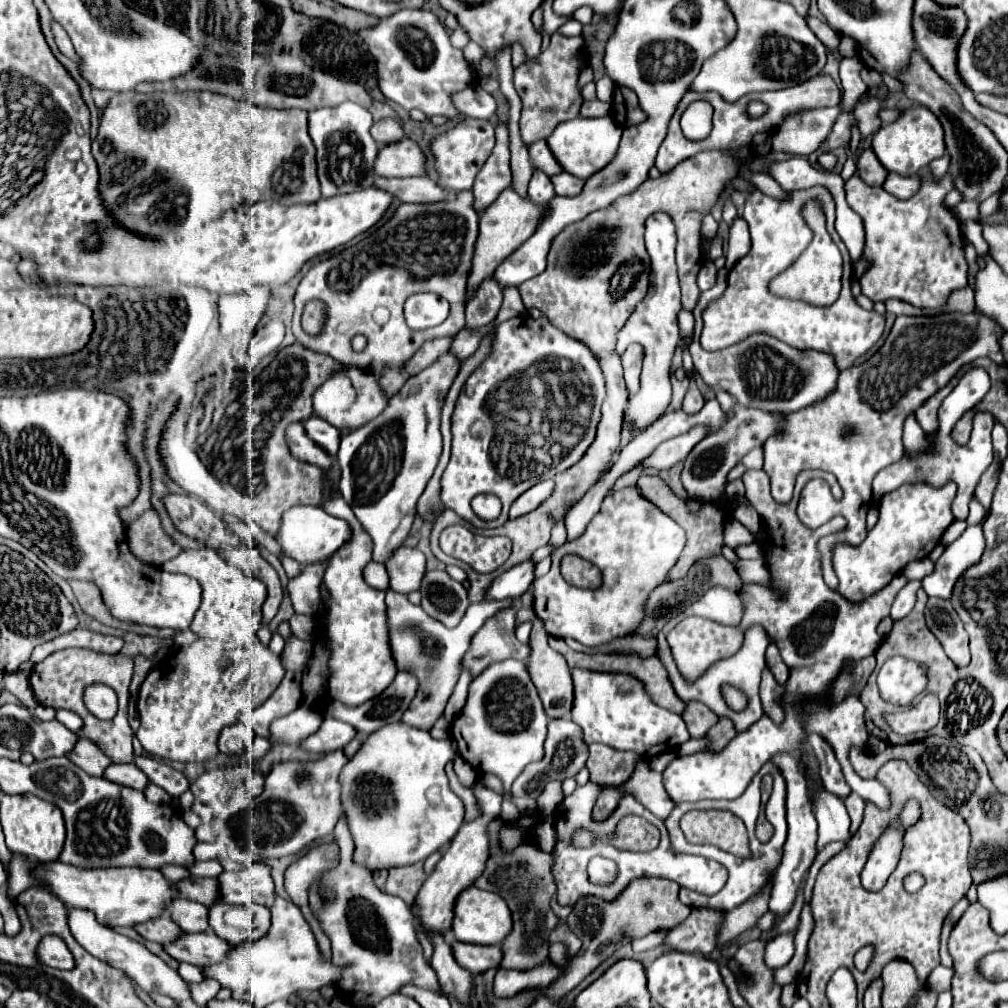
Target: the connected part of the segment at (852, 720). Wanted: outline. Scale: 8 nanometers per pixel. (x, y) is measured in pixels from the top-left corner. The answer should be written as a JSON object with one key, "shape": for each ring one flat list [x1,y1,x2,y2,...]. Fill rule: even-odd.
{"shape":[[747,470,743,474,745,484,745,498,747,502,759,512,763,520,763,530,767,530,767,536,761,540,761,550,769,568,769,584,743,584,739,590,741,602,743,602,743,618,741,624,745,628,761,624,769,636,769,640,775,640,775,646,781,652,783,662,789,666,791,676,785,684,787,692,791,694,791,702,795,710,801,716,801,724,805,734,819,734,825,738,825,742,833,748,837,762,841,764,843,776,851,790,859,794,863,800,877,802,881,808,889,808,889,794,883,784,876,779,863,780,855,774,851,762,849,762,849,748,853,746,864,747,869,738,864,721,865,706,857,694,851,694,843,702,829,702,829,688,833,682,843,674,845,662,859,662,869,654,875,654,879,646,879,634,877,624,889,614,889,608,893,604,895,594,907,584,905,576,895,576,885,588,877,590,863,602,847,602,847,608,843,608,843,596,831,588,825,586,821,578,821,566,817,556,817,580,815,580,815,554,817,554,817,540,825,534,837,532,845,526,845,518,835,516,827,524,809,530,805,528,797,514,797,500,801,494,801,488,813,480,821,478,829,484,833,498,841,500,841,488,839,482,823,470,803,470,797,474,795,494,791,502,779,504,773,500,769,492,769,476,765,470]]}

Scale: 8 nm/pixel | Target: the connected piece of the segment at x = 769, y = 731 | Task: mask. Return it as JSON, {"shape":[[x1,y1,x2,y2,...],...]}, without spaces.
{"shape":[[785,702,787,718,781,726,775,726,767,716,763,716,755,726,749,730,737,734,737,738,727,746,727,750,719,754,705,754,697,752,691,756,677,756,675,760,669,762,669,766,663,770,663,786,671,800,675,804,679,802,695,802,695,800,705,800,705,798,725,798,733,800,743,794,743,790,749,786,751,778,761,770,765,762,777,752,793,752,799,754,805,750,805,734,801,730,799,718,791,708,791,702]]}

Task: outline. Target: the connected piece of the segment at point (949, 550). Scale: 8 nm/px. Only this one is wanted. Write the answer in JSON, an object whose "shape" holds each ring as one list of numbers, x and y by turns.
{"shape":[[983,520,979,524,967,526,961,538,945,548,941,558,935,562,935,570,923,578,923,590,927,592,927,596,949,598,953,584,963,574,963,570,979,562,985,548,981,526]]}

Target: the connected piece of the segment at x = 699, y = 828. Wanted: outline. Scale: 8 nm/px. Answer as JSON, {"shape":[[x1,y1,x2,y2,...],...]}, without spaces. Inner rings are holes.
{"shape":[[691,810,683,816,683,832,693,844,715,844,735,856,749,856,745,824,727,810]]}

